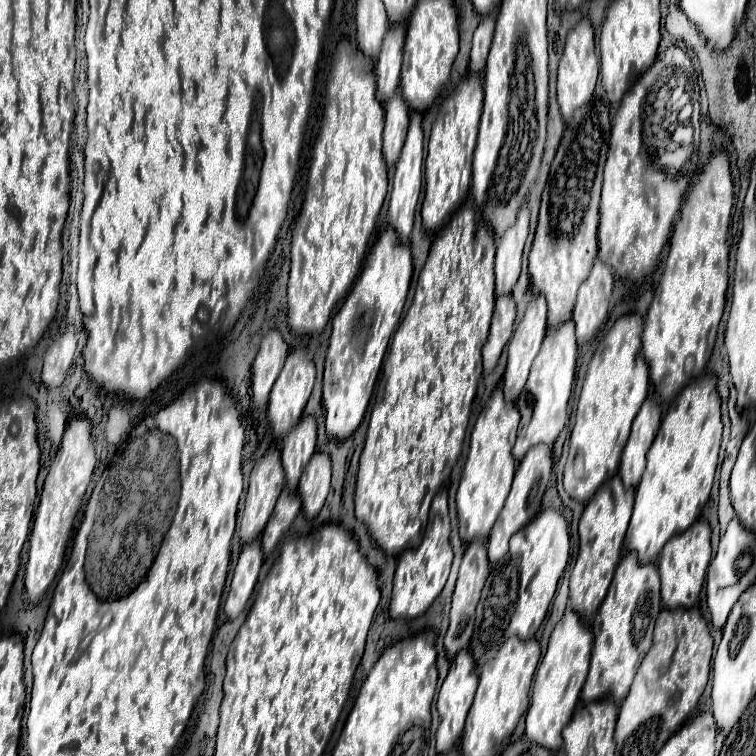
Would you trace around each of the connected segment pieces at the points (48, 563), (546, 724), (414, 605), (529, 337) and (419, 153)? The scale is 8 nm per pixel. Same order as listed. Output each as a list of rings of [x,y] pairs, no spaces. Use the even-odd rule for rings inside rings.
[[[75,417],[67,423],[61,445],[57,449],[57,455],[53,459],[53,465],[49,467],[47,479],[43,483],[39,507],[35,513],[33,529],[29,535],[29,559],[25,565],[25,589],[31,601],[39,601],[45,589],[55,579],[65,547],[73,529],[75,515],[81,507],[81,499],[87,491],[87,485],[91,481],[91,475],[95,471],[95,451],[91,443],[91,419],[89,417]]]
[[[567,609],[563,619],[555,625],[549,637],[547,653],[535,671],[531,703],[527,709],[527,723],[525,723],[525,737],[531,739],[533,743],[539,743],[551,751],[557,751],[561,747],[563,743],[561,729],[569,723],[575,711],[579,691],[587,677],[591,647],[593,647],[591,629],[579,619],[579,615],[573,609]]]
[[[441,489],[429,509],[429,523],[423,533],[423,541],[415,549],[407,549],[399,555],[395,579],[393,579],[393,597],[391,597],[391,617],[393,619],[413,619],[427,611],[433,599],[441,593],[447,575],[451,571],[453,549],[449,543],[451,525],[449,525],[449,511],[447,511],[447,489]]]
[[[535,295],[529,301],[525,315],[515,327],[513,337],[507,345],[509,363],[503,377],[503,389],[507,401],[515,401],[523,391],[531,363],[539,353],[545,331],[547,331],[547,303],[543,295]]]
[[[411,111],[411,125],[407,131],[407,139],[401,151],[401,157],[395,167],[395,177],[393,177],[393,191],[391,191],[391,201],[389,201],[389,223],[395,227],[399,233],[399,239],[407,241],[411,229],[413,229],[413,219],[415,219],[415,207],[419,201],[421,193],[421,165],[423,165],[423,129],[421,129],[421,115],[417,111]]]

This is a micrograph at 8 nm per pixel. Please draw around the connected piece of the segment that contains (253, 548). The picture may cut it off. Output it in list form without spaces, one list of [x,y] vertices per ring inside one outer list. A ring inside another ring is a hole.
[[[259,539],[243,545],[239,561],[233,571],[229,595],[225,601],[225,613],[229,619],[235,619],[245,609],[245,605],[253,593],[253,587],[257,583],[261,563],[263,563],[263,553],[261,553]]]

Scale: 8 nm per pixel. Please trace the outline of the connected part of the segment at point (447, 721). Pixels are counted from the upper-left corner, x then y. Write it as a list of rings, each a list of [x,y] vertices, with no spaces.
[[[467,649],[459,651],[459,655],[455,655],[455,659],[451,661],[449,673],[437,693],[437,711],[439,711],[439,721],[441,721],[439,729],[437,729],[437,751],[439,753],[455,747],[455,743],[459,741],[459,737],[463,733],[465,717],[471,707],[471,701],[473,701],[473,695],[477,689],[477,681],[479,681],[475,669],[477,669],[477,665],[475,665],[475,659],[471,657],[471,653]]]

